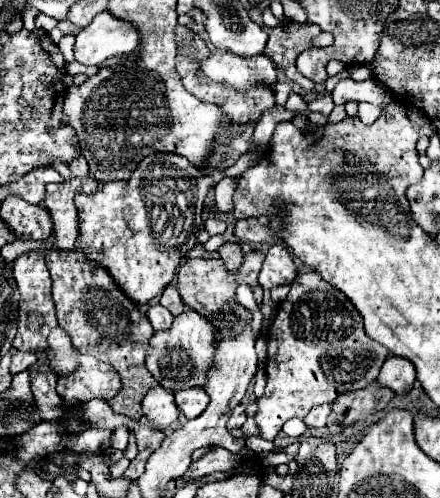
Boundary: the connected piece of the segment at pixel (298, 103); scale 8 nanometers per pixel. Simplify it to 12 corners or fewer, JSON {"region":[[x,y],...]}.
{"region":[[289,92],[285,108],[307,114],[307,104],[297,92]]}

